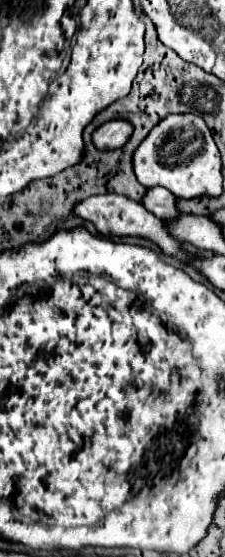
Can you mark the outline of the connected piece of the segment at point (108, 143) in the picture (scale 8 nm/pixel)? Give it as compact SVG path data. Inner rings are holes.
M109 120L101 124L93 134L91 140L97 150L115 150L121 148L133 132L133 126L125 120Z

